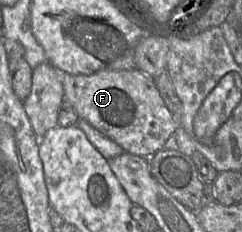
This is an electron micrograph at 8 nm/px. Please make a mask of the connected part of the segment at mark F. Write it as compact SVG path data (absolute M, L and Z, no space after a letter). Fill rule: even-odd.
M103 69L92 75L63 74L63 88L65 99L72 105L78 117L112 139L124 152L150 158L164 148L166 140L180 126L174 121L170 110L162 99L154 83L154 78L138 69Z

